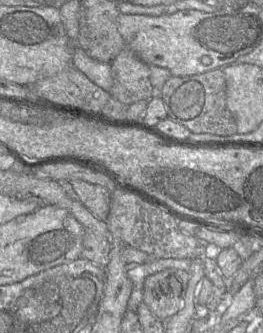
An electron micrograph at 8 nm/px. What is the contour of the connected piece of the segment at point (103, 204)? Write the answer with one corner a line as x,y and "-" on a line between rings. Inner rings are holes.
83,180
59,183
62,183
63,190
64,185
69,183
77,195
78,201
80,201
95,217
107,221
112,194
105,187
91,184

